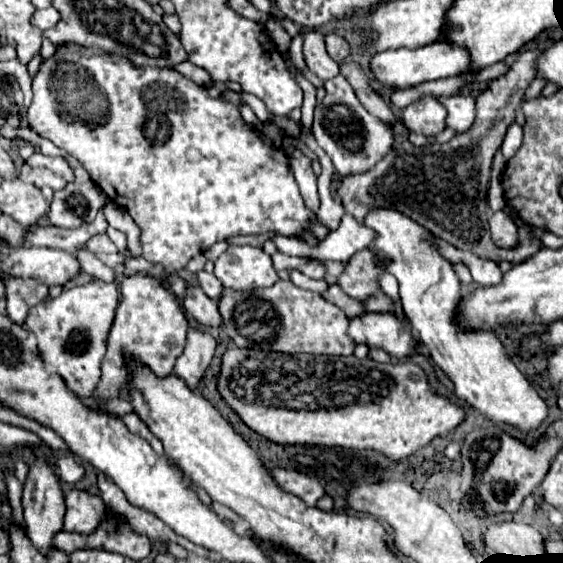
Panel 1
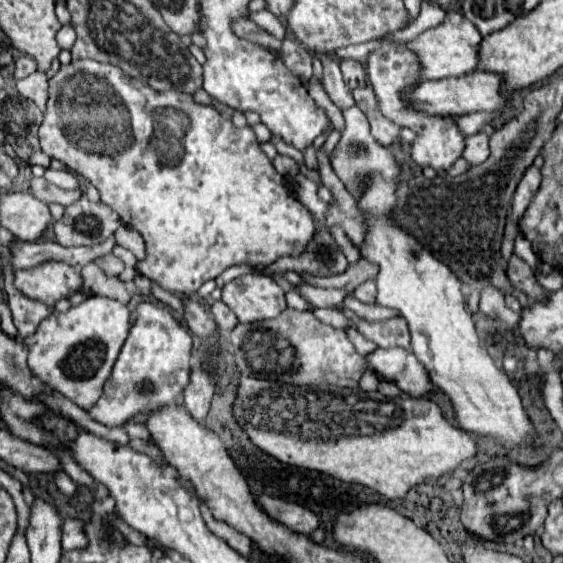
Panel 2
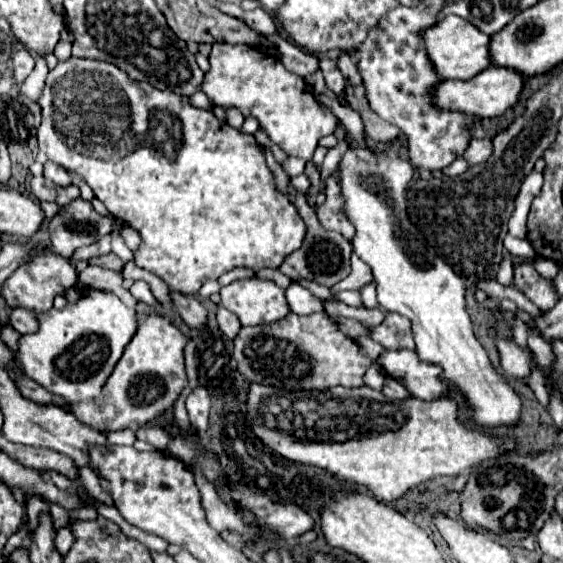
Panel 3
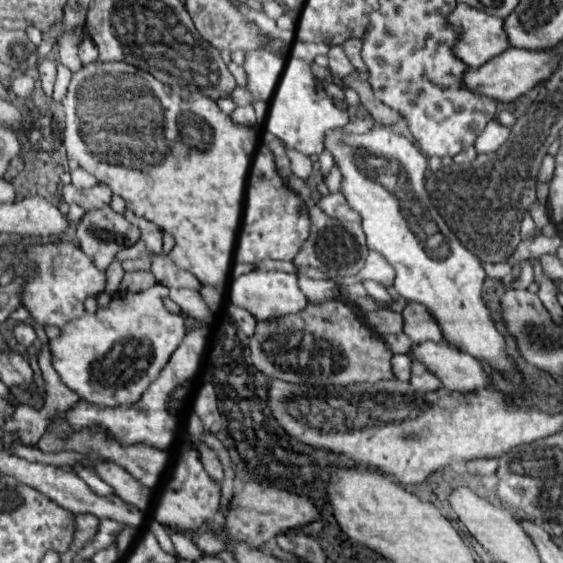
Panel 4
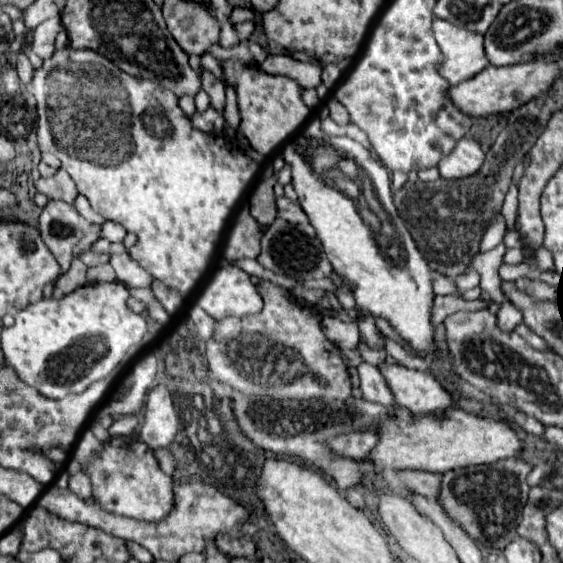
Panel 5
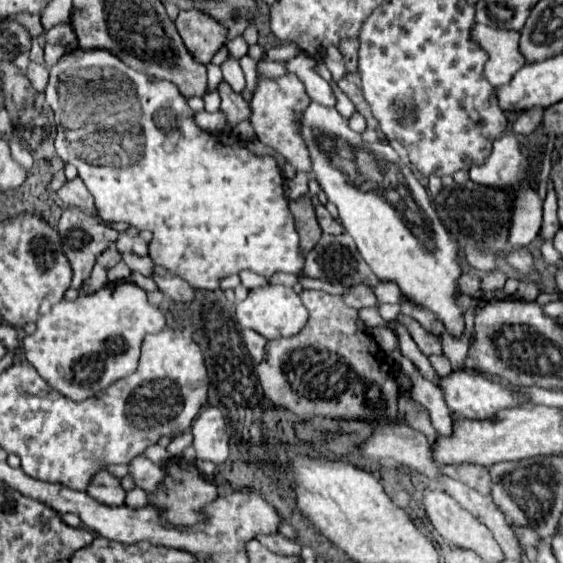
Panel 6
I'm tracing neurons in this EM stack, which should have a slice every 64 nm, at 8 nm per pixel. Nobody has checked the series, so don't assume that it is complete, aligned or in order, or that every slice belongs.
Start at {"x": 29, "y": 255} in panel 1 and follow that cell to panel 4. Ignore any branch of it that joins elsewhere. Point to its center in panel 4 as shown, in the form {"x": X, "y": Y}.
{"x": 66, "y": 278}

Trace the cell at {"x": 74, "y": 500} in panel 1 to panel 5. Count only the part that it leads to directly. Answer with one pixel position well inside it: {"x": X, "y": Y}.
{"x": 12, "y": 542}

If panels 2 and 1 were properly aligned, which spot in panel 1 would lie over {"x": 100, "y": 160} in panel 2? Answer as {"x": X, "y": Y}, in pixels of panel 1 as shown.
{"x": 85, "y": 141}

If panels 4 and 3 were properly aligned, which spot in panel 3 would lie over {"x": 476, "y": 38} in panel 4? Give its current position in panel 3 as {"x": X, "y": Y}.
{"x": 469, "y": 53}

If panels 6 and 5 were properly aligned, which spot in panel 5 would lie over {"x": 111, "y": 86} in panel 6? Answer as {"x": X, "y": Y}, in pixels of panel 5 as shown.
{"x": 99, "y": 82}

